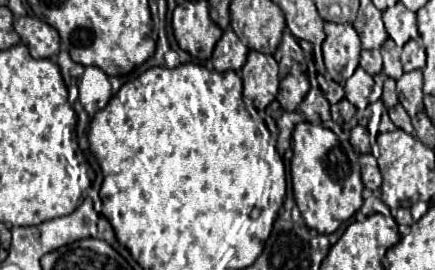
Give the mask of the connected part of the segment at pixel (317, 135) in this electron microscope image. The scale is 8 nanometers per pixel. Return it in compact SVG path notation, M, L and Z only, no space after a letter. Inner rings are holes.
M301 122L293 130L291 184L305 224L321 234L335 232L363 204L363 182L355 150L349 142L341 142L329 128L319 124Z

